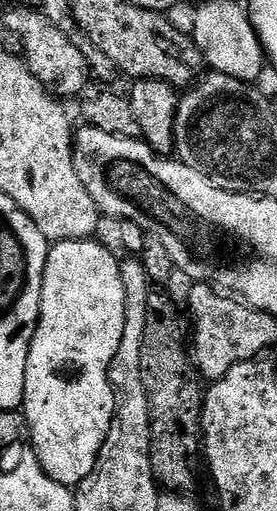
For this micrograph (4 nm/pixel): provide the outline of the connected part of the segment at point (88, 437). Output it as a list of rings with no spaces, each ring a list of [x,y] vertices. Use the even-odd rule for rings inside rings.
[[[78,240],[75,242],[54,242],[49,247],[49,255],[47,256],[47,264],[45,265],[45,271],[43,272],[43,296],[41,297],[41,319],[37,325],[37,331],[33,337],[33,343],[31,344],[31,352],[29,353],[29,359],[27,360],[27,376],[25,377],[25,401],[23,403],[23,412],[27,416],[29,421],[29,436],[31,439],[32,453],[37,455],[39,464],[43,468],[43,472],[47,472],[47,476],[51,476],[51,480],[55,480],[59,484],[70,488],[76,488],[81,485],[83,480],[87,480],[93,475],[93,471],[97,469],[99,465],[99,459],[102,457],[103,451],[106,449],[109,433],[113,427],[113,420],[117,413],[117,396],[113,393],[113,385],[109,379],[109,367],[112,366],[115,360],[115,354],[119,352],[119,346],[123,340],[123,330],[125,328],[125,288],[123,284],[123,276],[121,275],[121,262],[118,255],[112,254],[105,244],[101,242],[97,243],[97,240]]]

